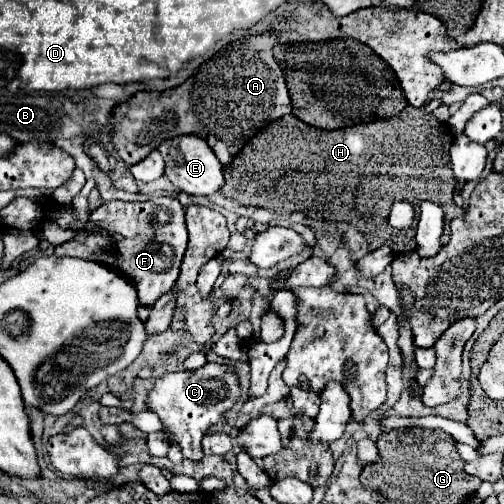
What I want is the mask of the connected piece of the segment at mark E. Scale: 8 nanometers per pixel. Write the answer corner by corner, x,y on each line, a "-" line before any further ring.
182,135
160,143
156,149
166,161
166,177
176,187
176,191
190,195
212,195
224,185
222,163
216,159
216,155
212,155
212,149
208,147
208,143
204,143
204,139
196,135

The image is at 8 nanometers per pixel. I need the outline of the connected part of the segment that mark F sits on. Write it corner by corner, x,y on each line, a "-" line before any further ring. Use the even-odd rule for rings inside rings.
154,197
150,201
108,201
100,205
84,223
82,231
72,241
56,247
58,257
80,257
112,267
128,277
136,291
138,301
144,307
152,307
164,293
168,293
176,275
180,275
180,263
186,251
188,233
184,227
184,207
172,197

